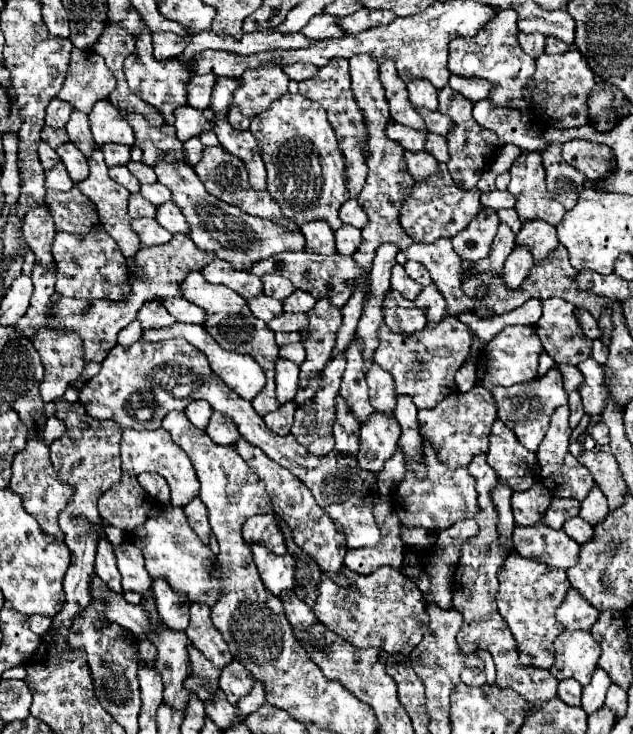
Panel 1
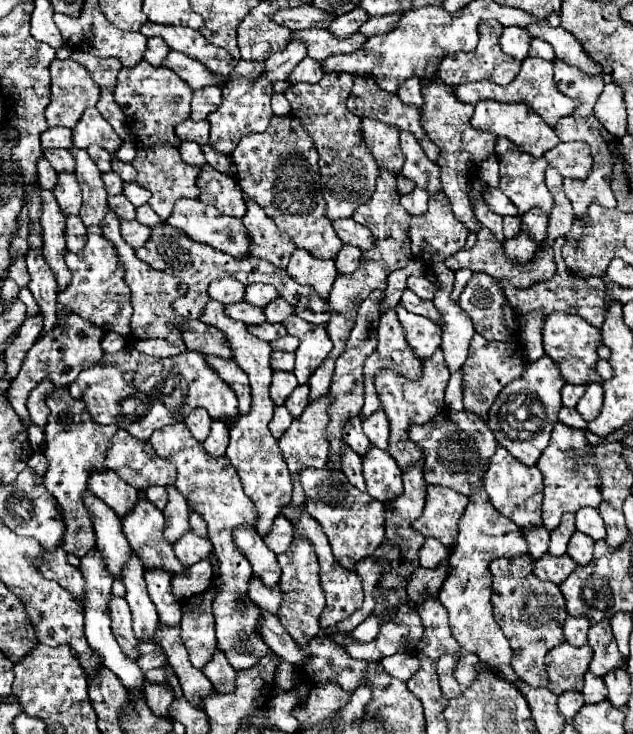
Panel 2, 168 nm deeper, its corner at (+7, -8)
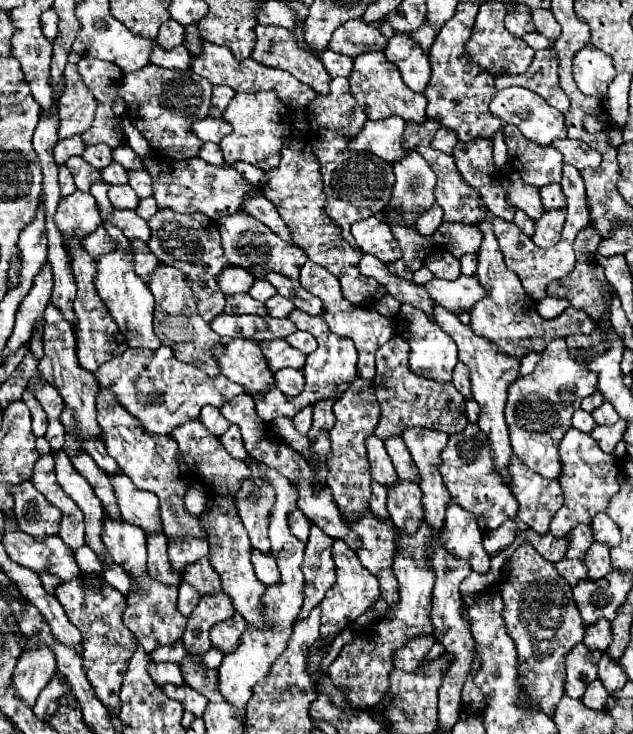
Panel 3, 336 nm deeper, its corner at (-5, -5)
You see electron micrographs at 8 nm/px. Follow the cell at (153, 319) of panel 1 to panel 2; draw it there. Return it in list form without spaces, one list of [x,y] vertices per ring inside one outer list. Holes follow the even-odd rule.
[[[108,209],[102,219],[102,233],[114,245],[118,261],[124,267],[124,281],[132,291],[130,301],[132,301],[134,313],[132,313],[130,345],[146,355],[156,355],[156,357],[170,357],[170,355],[182,353],[186,349],[186,345],[180,337],[180,329],[170,329],[168,323],[176,317],[176,313],[170,309],[170,303],[176,297],[182,297],[186,293],[186,285],[178,277],[156,271],[152,267],[148,267],[146,263],[138,261],[138,257],[134,255],[134,249],[130,245],[126,245],[126,241],[120,237],[120,219],[116,217],[116,213],[112,209]]]

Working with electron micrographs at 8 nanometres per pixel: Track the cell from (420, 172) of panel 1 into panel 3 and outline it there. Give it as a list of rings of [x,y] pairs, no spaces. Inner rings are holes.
[[[434,204],[428,212],[424,212],[424,214],[418,218],[416,230],[418,230],[420,234],[424,234],[424,236],[430,236],[430,234],[434,234],[434,232],[438,230],[440,224],[442,224],[442,210],[440,210],[440,206]]]

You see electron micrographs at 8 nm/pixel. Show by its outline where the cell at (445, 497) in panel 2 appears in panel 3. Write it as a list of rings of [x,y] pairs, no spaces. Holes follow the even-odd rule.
[[[450,502],[446,510],[446,526],[440,534],[440,540],[448,552],[468,560],[474,572],[486,574],[490,570],[490,560],[482,548],[482,532],[476,524],[476,518],[462,510],[456,502]]]

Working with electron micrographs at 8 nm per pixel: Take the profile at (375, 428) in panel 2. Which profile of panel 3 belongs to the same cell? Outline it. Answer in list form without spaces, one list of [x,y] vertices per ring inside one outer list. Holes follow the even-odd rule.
[[[394,436],[394,438],[384,440],[384,446],[386,446],[386,452],[390,454],[390,458],[394,462],[398,478],[420,484],[420,476],[416,474],[416,466],[412,462],[412,456],[410,456],[408,448],[404,446],[404,440],[398,438],[398,436]]]

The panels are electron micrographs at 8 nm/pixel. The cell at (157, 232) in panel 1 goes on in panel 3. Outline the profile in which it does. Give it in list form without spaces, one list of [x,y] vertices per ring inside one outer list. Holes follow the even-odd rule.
[[[114,210],[112,224],[118,226],[120,230],[124,230],[124,236],[128,240],[136,240],[136,238],[142,242],[150,240],[148,222],[142,220],[134,210]]]

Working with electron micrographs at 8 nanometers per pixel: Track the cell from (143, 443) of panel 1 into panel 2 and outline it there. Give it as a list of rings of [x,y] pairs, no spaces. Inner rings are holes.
[[[166,485],[166,493],[168,493],[168,505],[164,509],[166,539],[170,543],[174,543],[176,537],[182,537],[190,527],[190,523],[188,523],[190,507],[188,507],[186,497],[174,485]]]

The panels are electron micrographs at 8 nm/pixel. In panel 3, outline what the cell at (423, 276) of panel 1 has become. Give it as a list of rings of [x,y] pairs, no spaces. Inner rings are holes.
[[[460,276],[458,280],[440,280],[434,278],[426,284],[426,290],[430,298],[444,306],[448,312],[454,312],[456,316],[460,312],[470,312],[476,302],[480,302],[486,296],[486,290],[480,286],[476,276]]]

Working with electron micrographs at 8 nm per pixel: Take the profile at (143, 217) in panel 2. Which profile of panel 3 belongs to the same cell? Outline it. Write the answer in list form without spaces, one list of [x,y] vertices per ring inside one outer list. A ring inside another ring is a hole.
[[[150,196],[150,198],[144,198],[144,200],[140,200],[140,204],[138,204],[138,208],[136,208],[136,214],[140,214],[140,218],[144,218],[144,220],[148,220],[154,212],[158,210],[158,206],[156,206],[156,200]]]

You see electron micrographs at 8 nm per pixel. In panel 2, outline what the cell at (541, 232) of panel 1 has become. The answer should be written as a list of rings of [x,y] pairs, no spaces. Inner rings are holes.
[[[532,209],[522,215],[522,231],[528,233],[536,245],[542,245],[546,241],[546,227],[548,227],[548,217],[540,213],[540,209]]]

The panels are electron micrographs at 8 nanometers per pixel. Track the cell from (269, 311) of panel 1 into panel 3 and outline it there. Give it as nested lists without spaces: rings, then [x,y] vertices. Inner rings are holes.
[[[232,294],[226,296],[226,306],[224,306],[226,314],[266,314],[266,306],[262,302],[256,302],[252,296],[248,294]]]

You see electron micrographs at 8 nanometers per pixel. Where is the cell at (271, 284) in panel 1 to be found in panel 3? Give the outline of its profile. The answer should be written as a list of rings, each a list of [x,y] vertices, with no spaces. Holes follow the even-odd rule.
[[[256,280],[248,294],[250,294],[254,300],[266,302],[270,296],[274,296],[274,294],[276,294],[276,290],[274,290],[274,286],[272,286],[268,280]]]

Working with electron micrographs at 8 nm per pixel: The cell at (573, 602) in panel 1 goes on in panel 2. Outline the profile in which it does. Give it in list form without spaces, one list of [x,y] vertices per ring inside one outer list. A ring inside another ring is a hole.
[[[568,615],[564,621],[564,639],[574,645],[574,647],[582,647],[586,645],[586,633],[588,633],[590,621],[586,617],[572,617]]]

